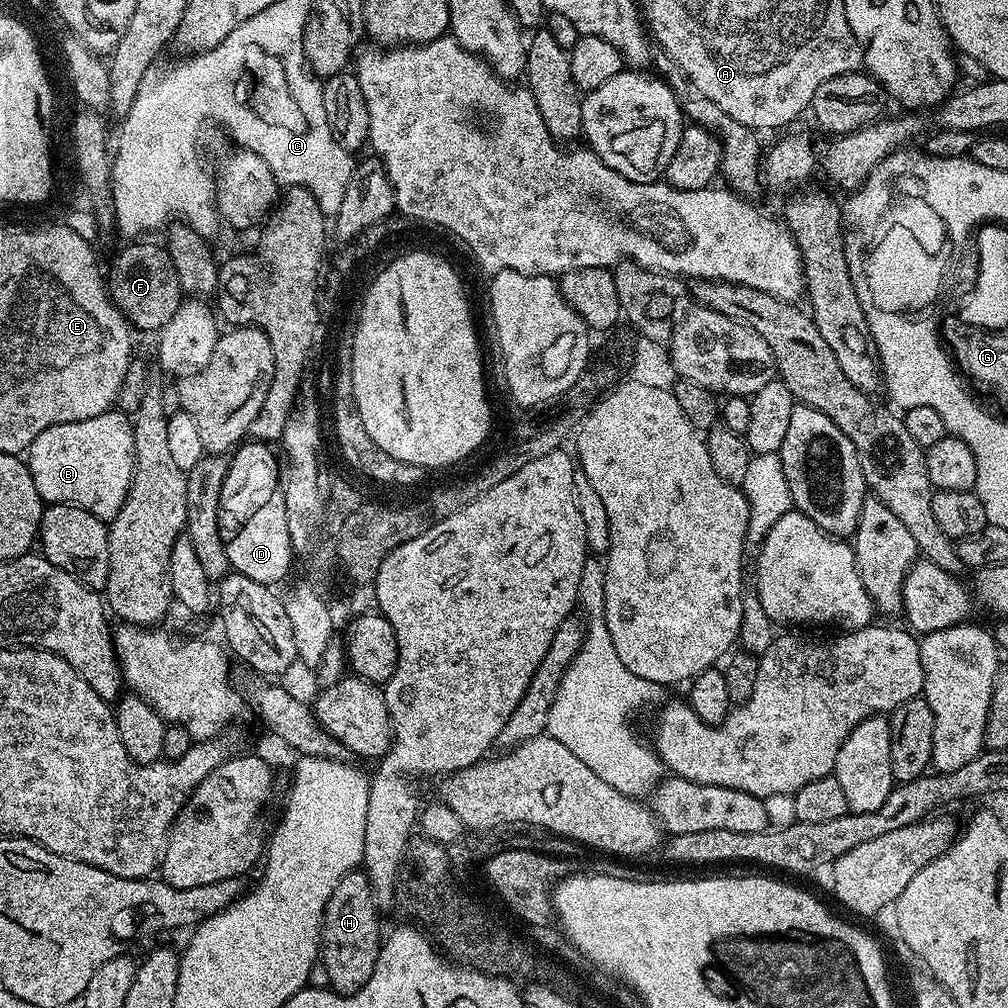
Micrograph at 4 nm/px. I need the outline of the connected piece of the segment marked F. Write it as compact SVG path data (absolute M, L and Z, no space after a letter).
M144 242L125 243L128 245L113 258L112 265L106 268L106 287L109 298L133 329L156 334L174 318L182 293L167 247L140 243Z

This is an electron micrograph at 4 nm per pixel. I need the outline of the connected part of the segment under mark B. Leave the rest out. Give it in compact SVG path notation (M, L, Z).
M109 410L82 422L50 426L26 450L34 490L38 490L45 505L73 504L105 522L112 521L126 502L135 461L132 422L119 410Z

